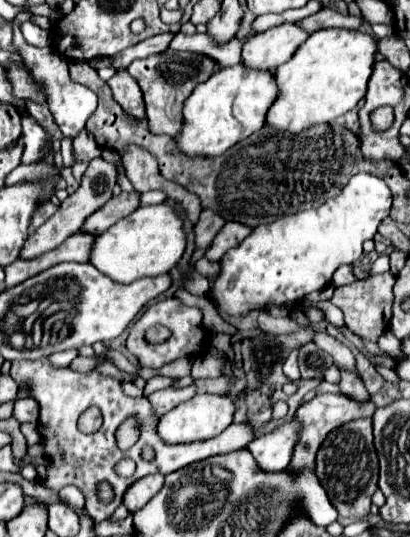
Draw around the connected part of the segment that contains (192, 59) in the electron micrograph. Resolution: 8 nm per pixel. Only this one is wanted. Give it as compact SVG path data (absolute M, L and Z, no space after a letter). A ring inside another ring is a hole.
M165 50L163 54L131 62L127 72L141 86L141 92L143 92L143 98L145 98L145 104L147 104L149 130L155 132L155 134L167 134L167 136L173 138L179 132L179 126L183 122L183 116L179 114L183 102L195 90L197 84L205 82L217 70L219 70L217 62L209 56L205 56L205 54L175 52L175 50Z

